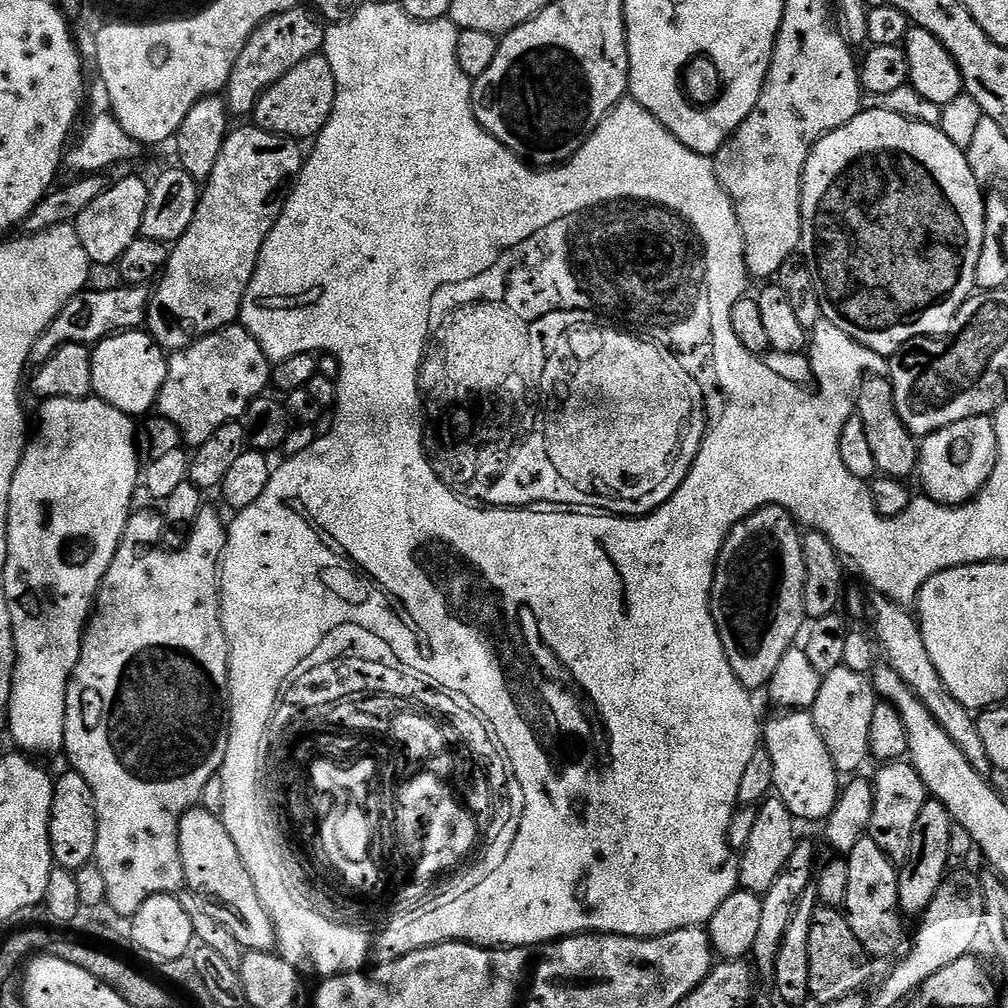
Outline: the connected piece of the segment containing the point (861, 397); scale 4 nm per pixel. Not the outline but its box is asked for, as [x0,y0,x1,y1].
[855,374,920,481]

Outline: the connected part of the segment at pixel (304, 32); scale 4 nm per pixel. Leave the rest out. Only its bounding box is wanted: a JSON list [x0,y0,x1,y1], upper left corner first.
[222,7,325,117]

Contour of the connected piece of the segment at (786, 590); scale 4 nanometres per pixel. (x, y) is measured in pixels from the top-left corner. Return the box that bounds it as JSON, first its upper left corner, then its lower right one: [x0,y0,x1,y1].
[712,504,806,690]

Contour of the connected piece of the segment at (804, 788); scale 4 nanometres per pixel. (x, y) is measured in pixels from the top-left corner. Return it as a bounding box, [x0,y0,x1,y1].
[762,710,841,822]

